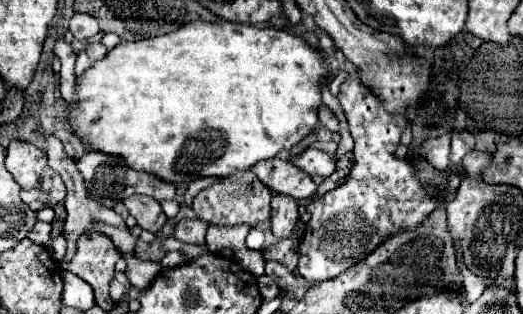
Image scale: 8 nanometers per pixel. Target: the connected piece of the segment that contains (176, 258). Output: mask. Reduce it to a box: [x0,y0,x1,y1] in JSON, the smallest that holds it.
[161,251,188,267]

